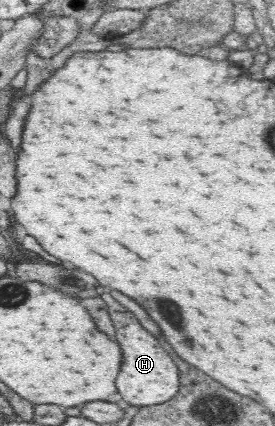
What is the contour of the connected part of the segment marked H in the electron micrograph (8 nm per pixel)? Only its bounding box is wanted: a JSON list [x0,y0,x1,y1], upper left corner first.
[102,292,180,407]

